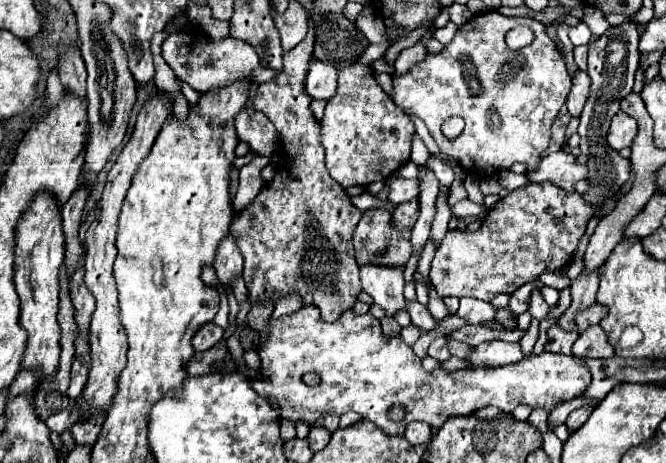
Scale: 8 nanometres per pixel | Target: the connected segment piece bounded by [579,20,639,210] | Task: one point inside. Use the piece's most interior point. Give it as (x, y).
(613, 58)

